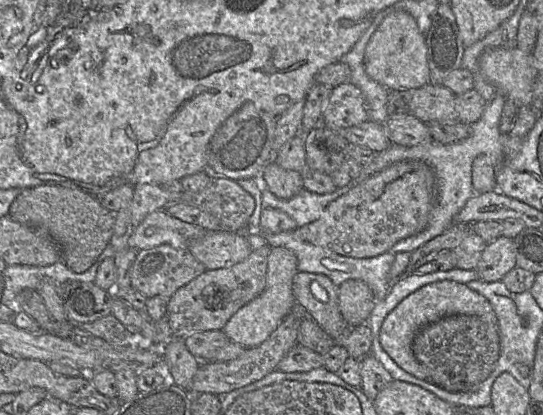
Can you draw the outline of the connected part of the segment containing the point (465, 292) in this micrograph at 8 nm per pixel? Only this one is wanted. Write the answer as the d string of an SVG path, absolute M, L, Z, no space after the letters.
M442 280L424 285L414 291L385 317L379 333L380 344L400 368L427 382L428 374L413 355L412 339L422 327L443 317L457 314L474 315L492 324L498 324L494 309L484 296L470 289L466 284L452 280Z

